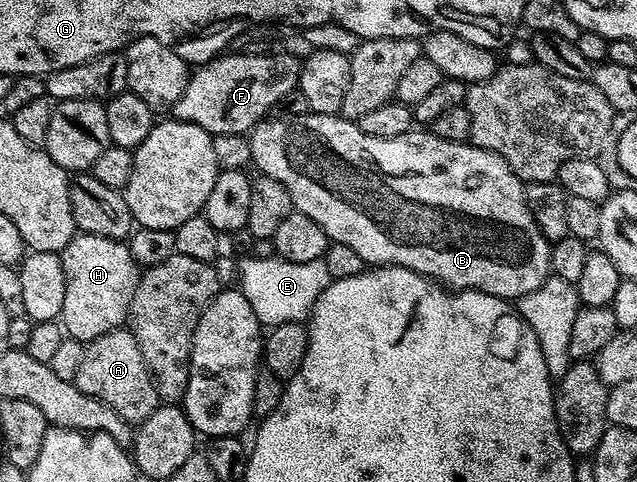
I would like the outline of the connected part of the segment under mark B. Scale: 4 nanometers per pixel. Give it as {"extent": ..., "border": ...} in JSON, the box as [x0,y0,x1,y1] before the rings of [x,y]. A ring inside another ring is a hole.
{"extent":[249,113,551,299],"border":[[[307,113],[292,118],[268,118],[260,121],[250,132],[249,141],[252,151],[251,160],[260,174],[285,183],[291,196],[291,204],[298,212],[309,215],[315,223],[321,223],[322,230],[332,242],[339,242],[351,247],[361,255],[361,259],[371,267],[398,267],[412,269],[420,277],[434,279],[440,286],[451,291],[475,289],[478,293],[488,293],[492,299],[518,299],[537,291],[546,283],[551,271],[551,246],[547,236],[540,231],[533,215],[527,206],[527,191],[524,182],[509,167],[504,157],[490,153],[488,149],[479,149],[470,143],[441,139],[429,131],[412,131],[405,135],[397,135],[397,139],[373,139],[361,131],[358,124],[350,118],[331,113]],[[407,213],[411,213],[411,225],[415,225],[415,213],[467,213],[467,229],[435,229],[435,245],[427,245],[427,229],[419,233],[419,229],[407,229]]]}

